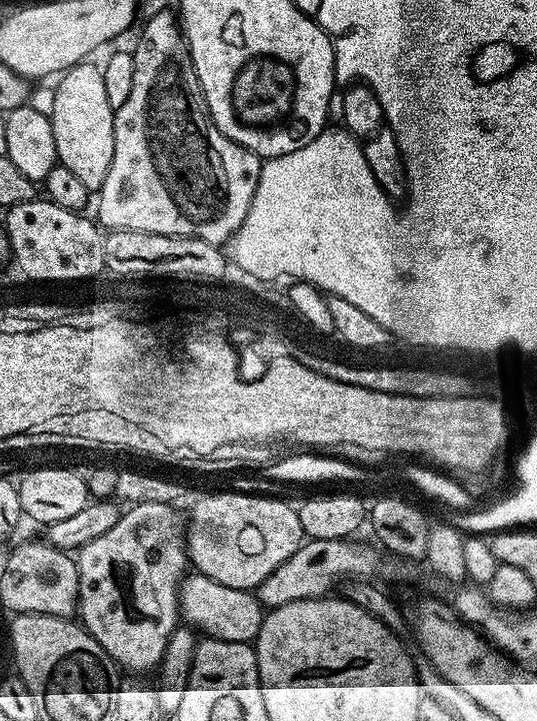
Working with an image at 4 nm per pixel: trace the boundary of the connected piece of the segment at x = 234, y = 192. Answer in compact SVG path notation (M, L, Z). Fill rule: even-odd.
M165 10L143 22L140 41L131 49L134 86L130 86L126 102L114 110L114 158L110 162L110 174L106 174L106 182L98 190L99 223L108 230L138 230L227 245L252 205L261 157L226 138L212 121L177 13Z

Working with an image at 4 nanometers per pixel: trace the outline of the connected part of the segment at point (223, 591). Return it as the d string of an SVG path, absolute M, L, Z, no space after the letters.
M199 574L185 575L178 585L178 595L183 623L214 640L243 644L255 641L266 615L264 605L249 589L222 586L222 582L214 582L214 578Z

